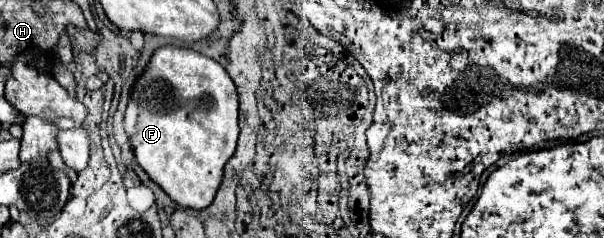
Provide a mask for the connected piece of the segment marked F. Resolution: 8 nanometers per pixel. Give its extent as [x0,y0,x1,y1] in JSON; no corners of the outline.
[124,48,238,210]

